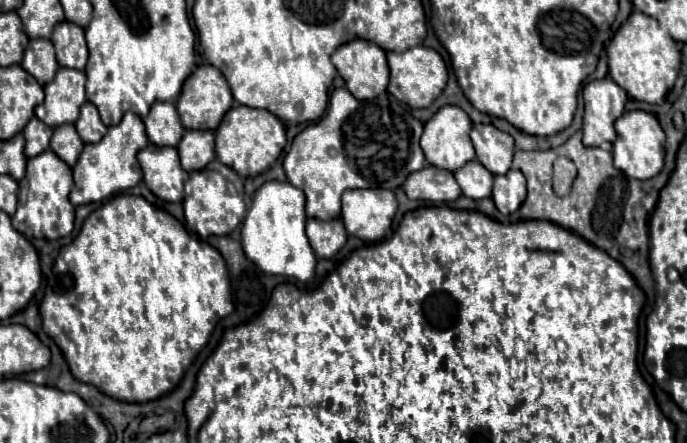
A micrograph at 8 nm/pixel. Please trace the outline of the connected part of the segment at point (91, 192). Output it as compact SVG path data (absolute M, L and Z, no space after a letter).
M127 112L125 118L117 126L111 126L107 130L107 134L101 138L101 142L85 144L85 148L73 168L75 186L69 194L69 200L73 202L73 206L91 204L91 202L103 200L107 196L113 196L117 192L123 192L127 188L137 186L143 178L139 162L137 162L137 154L147 144L149 144L149 140L145 134L143 120L133 112Z

